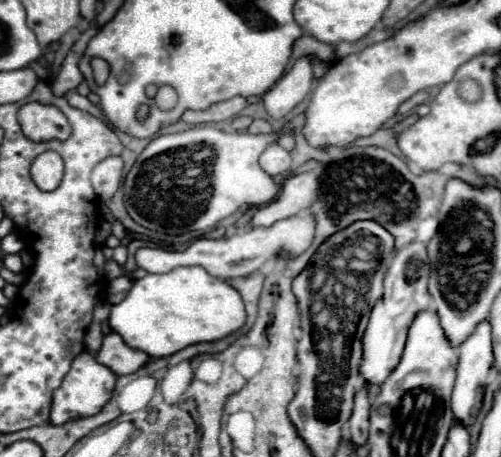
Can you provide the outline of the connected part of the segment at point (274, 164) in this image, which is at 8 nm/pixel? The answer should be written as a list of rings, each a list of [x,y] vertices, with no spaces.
[[[268,145],[268,149],[260,157],[260,165],[268,175],[274,177],[274,175],[286,173],[292,165],[292,159],[290,159],[290,153],[280,145]]]

